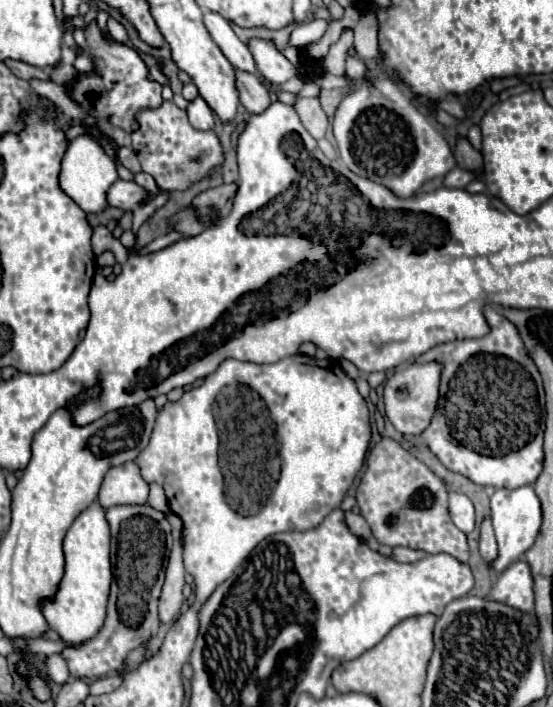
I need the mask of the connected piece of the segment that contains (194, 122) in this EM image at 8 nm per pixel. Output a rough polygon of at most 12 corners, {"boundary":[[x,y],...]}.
{"boundary":[[202,97],[186,111],[198,131],[214,129],[214,113]]}

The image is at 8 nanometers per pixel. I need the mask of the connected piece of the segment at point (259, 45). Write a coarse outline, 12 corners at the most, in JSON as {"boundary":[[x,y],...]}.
{"boundary":[[250,39],[260,75],[284,83],[296,67],[270,39]]}

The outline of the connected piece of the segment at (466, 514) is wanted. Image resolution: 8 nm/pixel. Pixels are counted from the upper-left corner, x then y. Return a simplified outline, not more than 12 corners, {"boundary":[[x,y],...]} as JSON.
{"boundary":[[464,493],[448,495],[450,519],[460,531],[474,529],[474,505]]}

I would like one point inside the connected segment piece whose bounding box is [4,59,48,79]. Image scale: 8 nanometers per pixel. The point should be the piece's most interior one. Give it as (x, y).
(19, 68)

